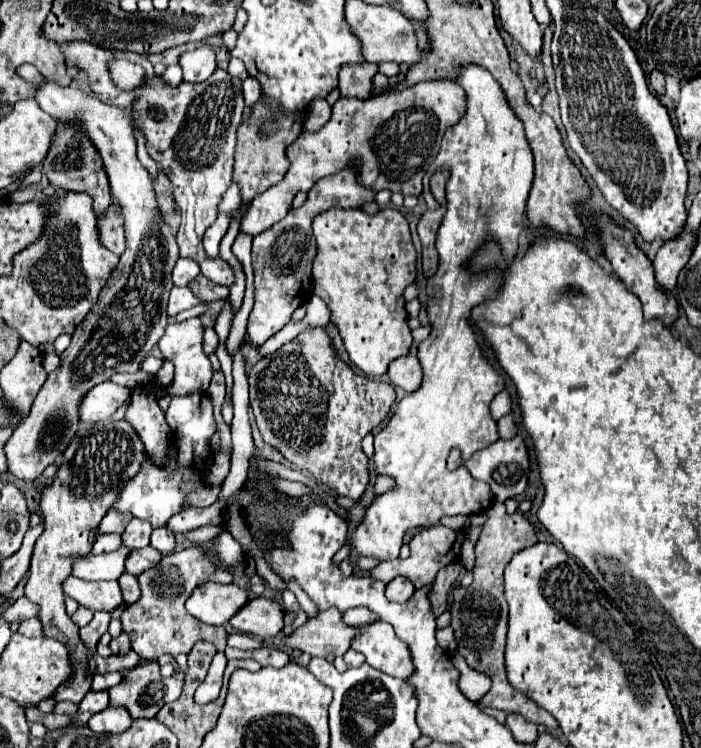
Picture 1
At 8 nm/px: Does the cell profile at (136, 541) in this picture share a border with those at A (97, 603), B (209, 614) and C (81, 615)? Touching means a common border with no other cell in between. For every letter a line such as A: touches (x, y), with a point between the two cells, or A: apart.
A: apart
B: apart
C: apart

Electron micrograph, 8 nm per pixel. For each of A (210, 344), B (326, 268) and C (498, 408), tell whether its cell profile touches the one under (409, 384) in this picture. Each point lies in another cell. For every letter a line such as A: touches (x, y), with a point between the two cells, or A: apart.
A: apart
B: touches (395, 359)
C: apart

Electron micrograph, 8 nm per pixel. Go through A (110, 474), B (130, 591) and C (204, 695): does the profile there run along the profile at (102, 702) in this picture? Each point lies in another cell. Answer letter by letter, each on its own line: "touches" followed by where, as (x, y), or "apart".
A: touches (84, 696)
B: apart
C: apart

